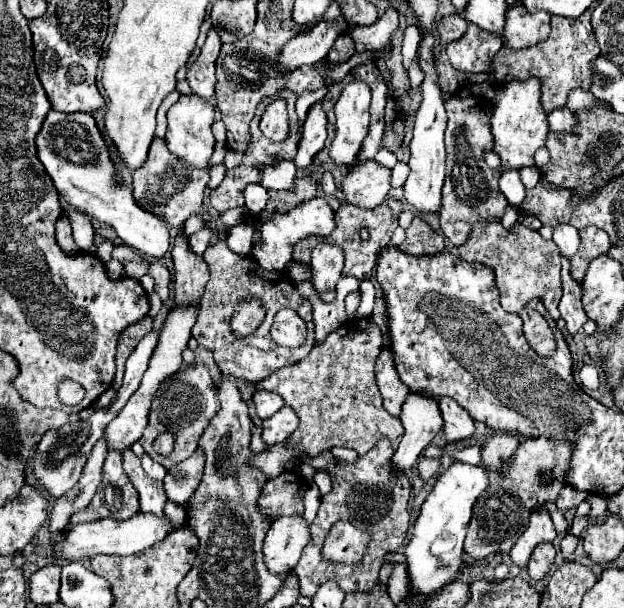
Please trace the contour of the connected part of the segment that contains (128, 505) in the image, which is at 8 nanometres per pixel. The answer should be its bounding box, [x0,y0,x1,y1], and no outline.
[71,451,139,523]

